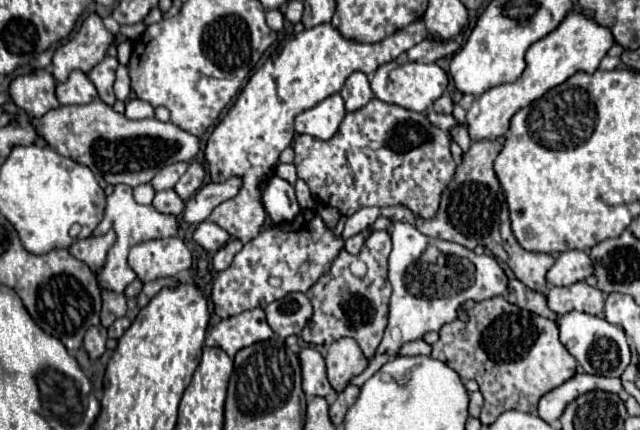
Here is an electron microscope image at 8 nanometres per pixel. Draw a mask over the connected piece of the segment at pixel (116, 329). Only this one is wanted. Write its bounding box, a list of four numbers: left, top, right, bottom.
[109,317,131,339]

